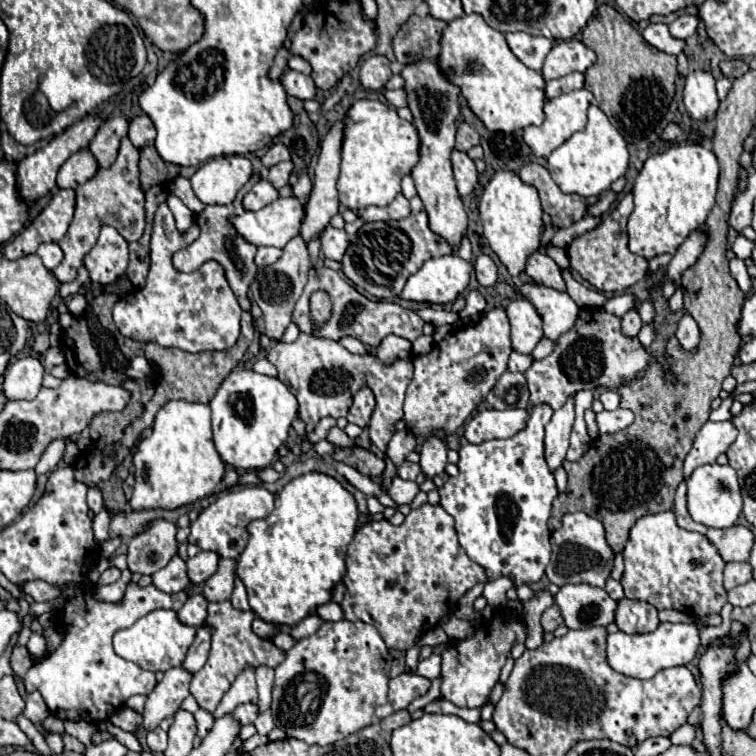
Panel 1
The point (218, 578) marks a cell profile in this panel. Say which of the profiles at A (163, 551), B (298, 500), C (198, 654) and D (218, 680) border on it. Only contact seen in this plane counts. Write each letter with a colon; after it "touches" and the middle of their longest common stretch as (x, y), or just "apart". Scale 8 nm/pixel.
A: apart
B: touches (234, 567)
C: apart
D: touches (219, 601)

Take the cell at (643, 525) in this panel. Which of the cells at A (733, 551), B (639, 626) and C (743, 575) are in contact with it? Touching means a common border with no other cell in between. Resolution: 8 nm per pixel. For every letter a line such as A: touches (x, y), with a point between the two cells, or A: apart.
A: touches (715, 548)
B: touches (644, 601)
C: touches (722, 579)

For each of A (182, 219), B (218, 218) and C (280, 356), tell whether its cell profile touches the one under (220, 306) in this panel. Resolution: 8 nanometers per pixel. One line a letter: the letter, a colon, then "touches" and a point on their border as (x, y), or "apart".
A: touches (175, 219)
B: touches (201, 266)
C: apart

